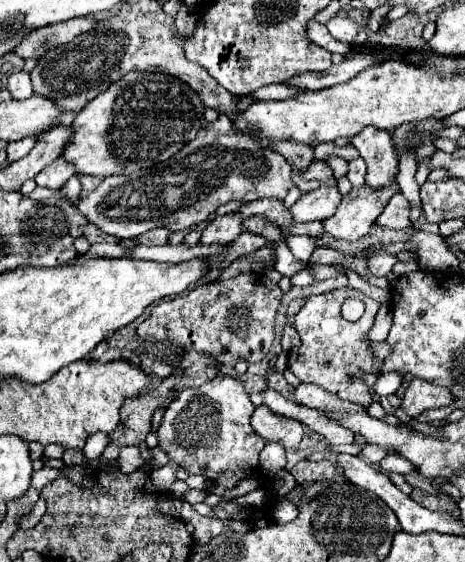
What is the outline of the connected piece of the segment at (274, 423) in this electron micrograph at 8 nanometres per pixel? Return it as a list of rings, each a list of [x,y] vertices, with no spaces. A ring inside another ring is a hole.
[[[267,405],[255,407],[251,415],[251,427],[267,441],[281,441],[285,449],[295,447],[303,439],[303,427],[297,419],[277,415]]]

